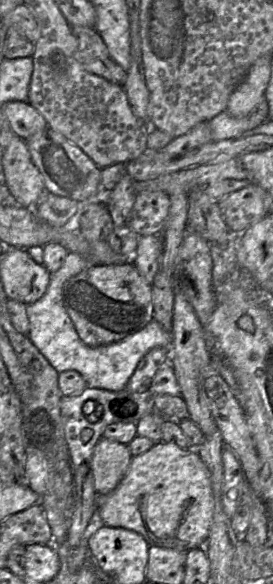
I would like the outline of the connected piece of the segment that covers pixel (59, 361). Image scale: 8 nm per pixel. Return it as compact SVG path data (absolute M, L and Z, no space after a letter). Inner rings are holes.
M68 252L61 268L50 274L50 281L45 294L36 302L27 305L29 318L27 337L58 373L76 370L82 375L88 387L120 391L127 385L140 360L151 349L155 347L168 349L170 360L171 332L165 330L155 319L152 319L144 328L122 341L97 347L86 345L80 339L65 309L62 290L68 279L92 264L82 255Z

